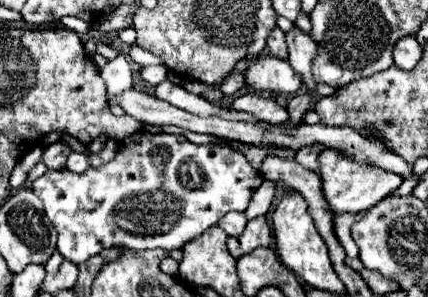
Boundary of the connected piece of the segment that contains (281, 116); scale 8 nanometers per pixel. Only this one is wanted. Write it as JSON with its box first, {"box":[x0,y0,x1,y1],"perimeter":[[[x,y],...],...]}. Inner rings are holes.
{"box":[236,94,288,124],"perimeter":[[[244,94],[236,99],[238,111],[250,112],[254,114],[258,120],[266,120],[272,124],[282,124],[288,120],[288,110],[284,106],[280,106],[274,98],[264,98],[260,94]],[[241,103],[244,109],[241,109]]]}

